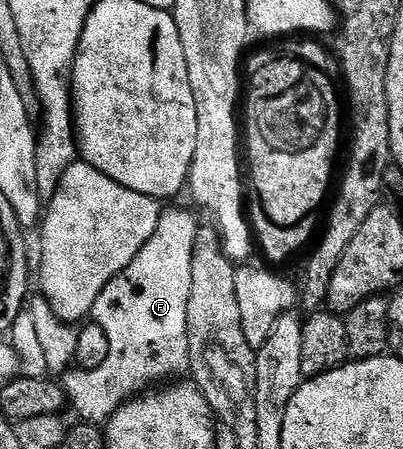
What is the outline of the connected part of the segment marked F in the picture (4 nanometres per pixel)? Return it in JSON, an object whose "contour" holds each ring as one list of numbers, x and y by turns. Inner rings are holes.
{"contour":[[163,207,154,235,139,250,138,256,99,293,90,316,106,332,110,353,100,368,72,368,62,377,65,397,85,423,105,423,118,407,153,387,150,385,189,371,186,309,194,240,199,227,199,220,190,211]]}

